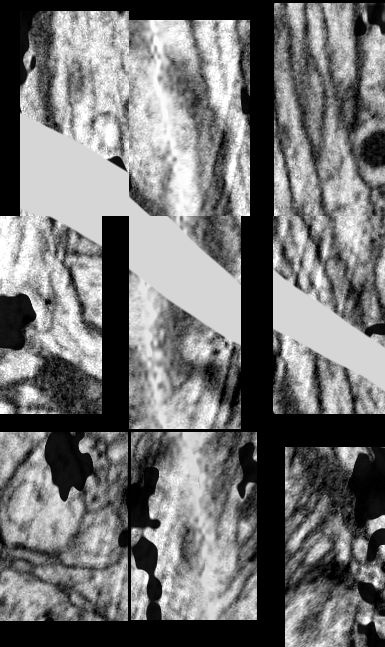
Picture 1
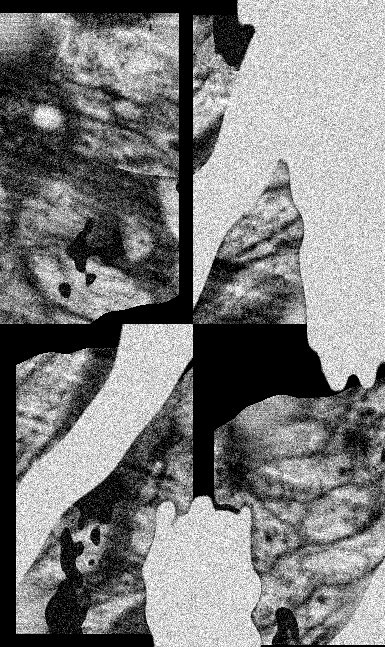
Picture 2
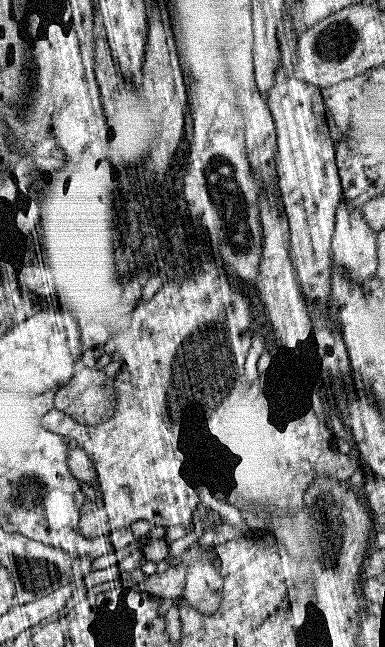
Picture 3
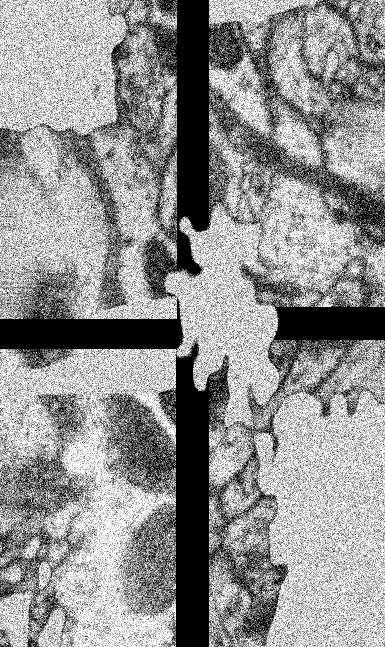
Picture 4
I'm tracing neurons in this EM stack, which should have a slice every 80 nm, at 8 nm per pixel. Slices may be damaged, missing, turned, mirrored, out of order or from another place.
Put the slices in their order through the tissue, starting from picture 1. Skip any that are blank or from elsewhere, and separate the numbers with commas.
1, 3, 2, 4

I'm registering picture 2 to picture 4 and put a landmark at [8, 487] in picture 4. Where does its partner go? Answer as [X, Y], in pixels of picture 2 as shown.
[149, 196]

